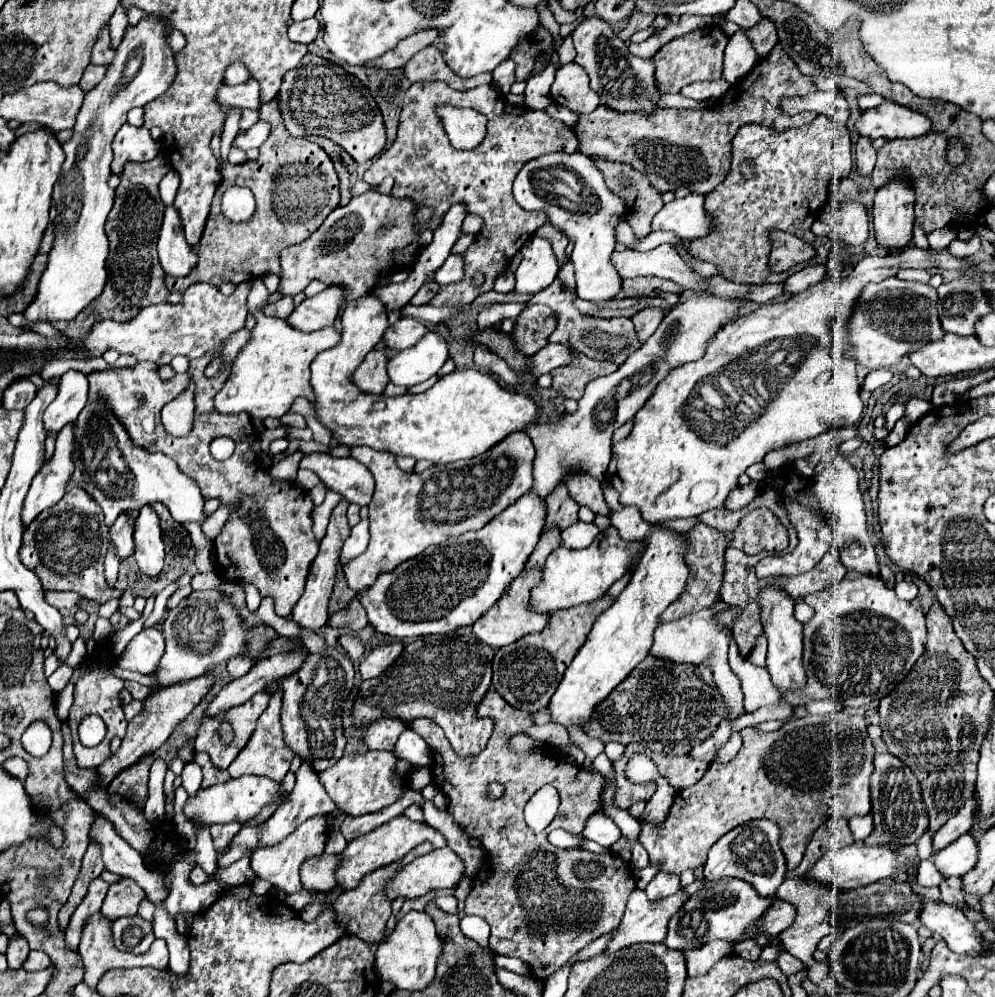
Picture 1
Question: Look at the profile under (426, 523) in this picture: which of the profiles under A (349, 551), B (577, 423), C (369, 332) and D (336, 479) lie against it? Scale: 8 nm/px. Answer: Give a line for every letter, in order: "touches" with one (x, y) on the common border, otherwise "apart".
A: touches (366, 547)
B: touches (533, 458)
C: touches (481, 452)
D: touches (370, 472)

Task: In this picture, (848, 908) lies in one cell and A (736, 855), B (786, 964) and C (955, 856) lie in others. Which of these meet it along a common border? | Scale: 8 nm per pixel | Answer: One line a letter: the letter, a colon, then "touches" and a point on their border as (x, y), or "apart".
A: touches (778, 888)
B: touches (795, 956)
C: apart

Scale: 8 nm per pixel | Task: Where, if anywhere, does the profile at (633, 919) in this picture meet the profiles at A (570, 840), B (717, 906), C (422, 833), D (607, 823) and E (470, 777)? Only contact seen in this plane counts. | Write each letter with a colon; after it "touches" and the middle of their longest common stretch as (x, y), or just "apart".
A: apart
B: touches (672, 916)
C: apart
D: apart
E: touches (625, 908)

